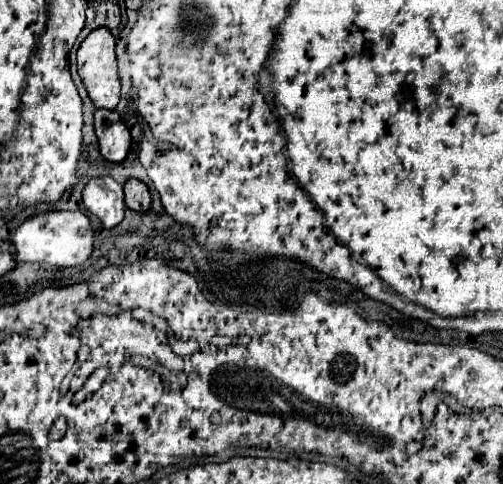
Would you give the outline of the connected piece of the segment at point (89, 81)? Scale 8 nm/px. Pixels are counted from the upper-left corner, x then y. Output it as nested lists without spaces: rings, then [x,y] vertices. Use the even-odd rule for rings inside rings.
[[[106,27],[94,29],[82,41],[76,59],[78,59],[78,75],[98,109],[114,109],[120,99],[120,81],[118,81],[118,67],[116,67],[116,53],[114,53],[114,37]]]

